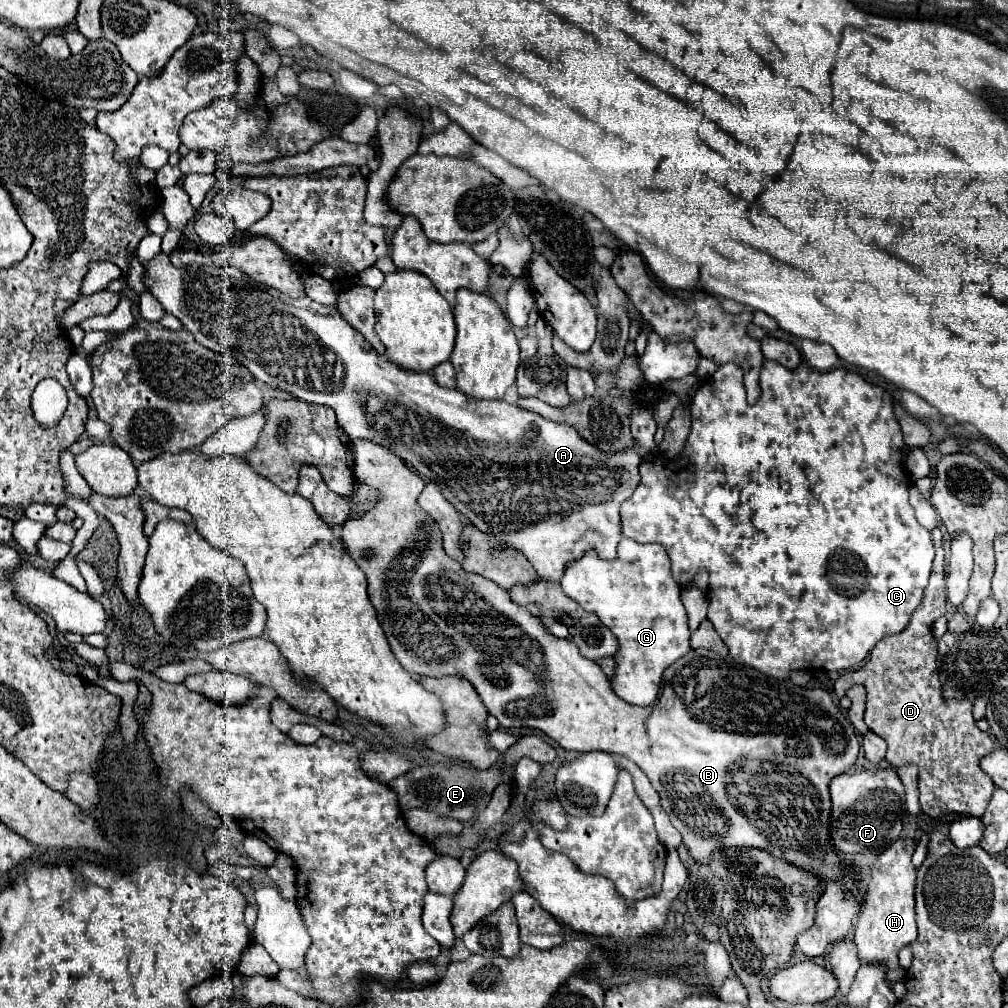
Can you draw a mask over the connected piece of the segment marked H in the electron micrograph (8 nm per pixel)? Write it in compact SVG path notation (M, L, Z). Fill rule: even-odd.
M899 838L885 852L881 852L881 856L871 868L871 880L867 884L865 904L855 924L855 944L859 950L861 962L885 964L889 968L887 972L889 984L905 976L905 970L897 962L897 954L901 948L909 946L917 938L915 904L913 904L917 868L911 862L915 848L917 848L915 838Z

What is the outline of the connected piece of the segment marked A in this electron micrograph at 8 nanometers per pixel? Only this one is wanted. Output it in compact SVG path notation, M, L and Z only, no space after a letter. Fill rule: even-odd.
M161 252L147 264L145 286L161 302L165 312L177 316L205 348L231 354L263 384L291 392L303 402L331 406L337 414L337 424L351 440L367 438L385 444L415 468L419 476L435 482L443 496L467 516L477 530L519 550L533 564L541 580L559 582L565 574L565 566L581 558L589 548L597 550L605 560L615 560L621 540L619 506L637 488L639 464L647 454L657 452L653 442L657 422L651 404L633 404L631 408L631 416L635 416L631 418L631 434L639 448L609 456L587 444L573 426L555 424L535 412L501 400L473 400L459 390L441 388L437 380L433 380L433 374L403 370L387 360L387 356L377 354L335 308L321 306L307 296L289 298L273 288L255 284L237 268L203 264L175 268L167 260L167 254Z

